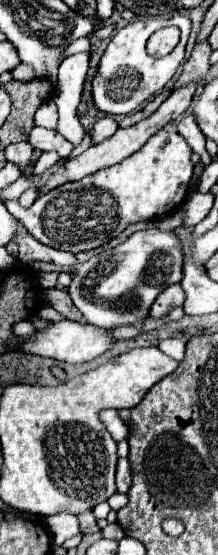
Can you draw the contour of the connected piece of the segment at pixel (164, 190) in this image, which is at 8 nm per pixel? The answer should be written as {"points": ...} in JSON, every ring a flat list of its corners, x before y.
{"points":[[155,132,135,154,79,182,67,182,39,200,25,214,25,228,43,244,71,254,87,252,117,238,129,224,157,220,185,202,193,176,193,150,179,132]]}

